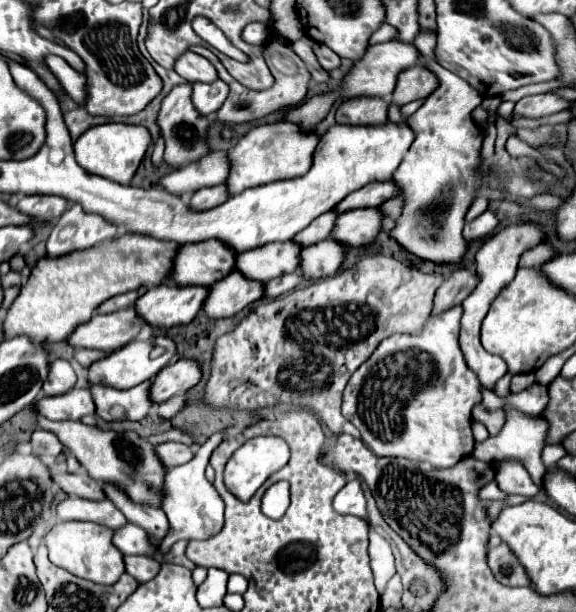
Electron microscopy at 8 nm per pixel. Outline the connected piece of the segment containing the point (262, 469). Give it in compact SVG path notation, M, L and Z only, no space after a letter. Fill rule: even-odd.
M256 436L252 440L246 440L246 444L240 446L226 464L224 484L236 498L248 502L254 496L254 492L268 480L268 476L280 470L288 462L288 458L290 458L288 444L278 436Z

